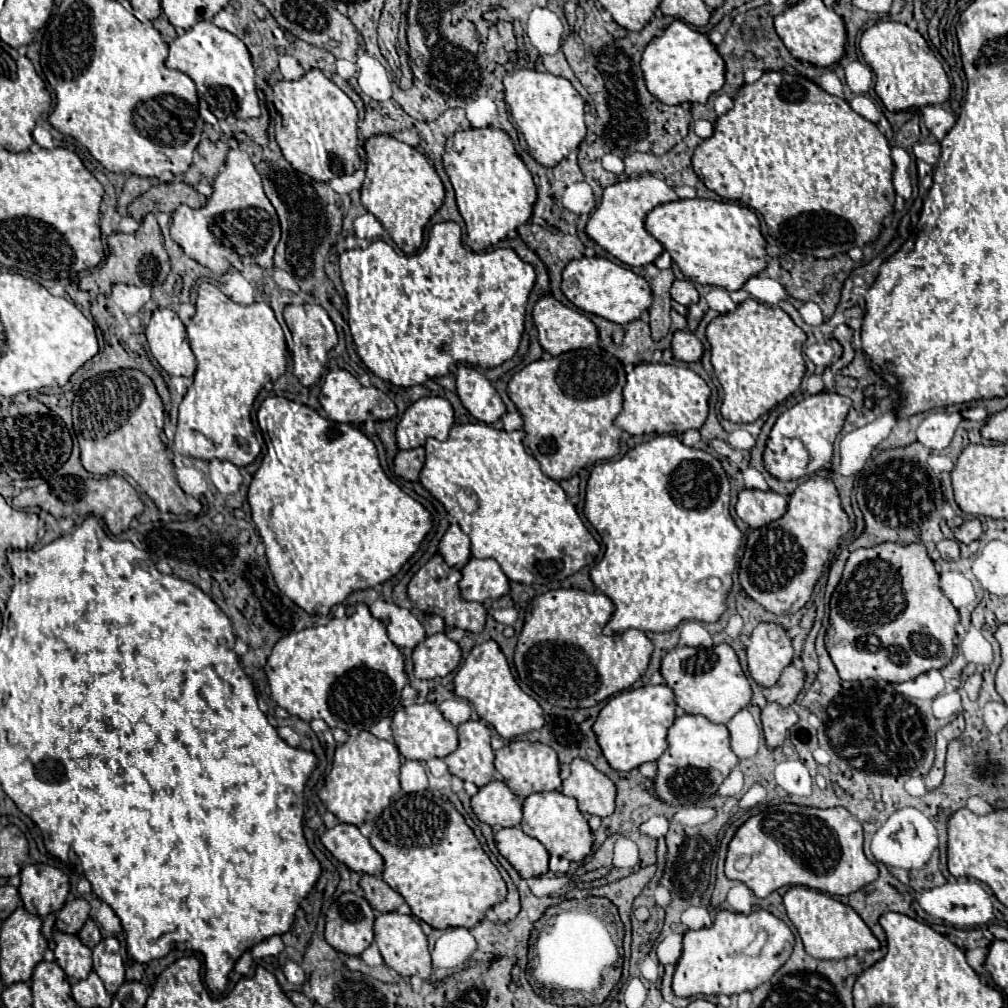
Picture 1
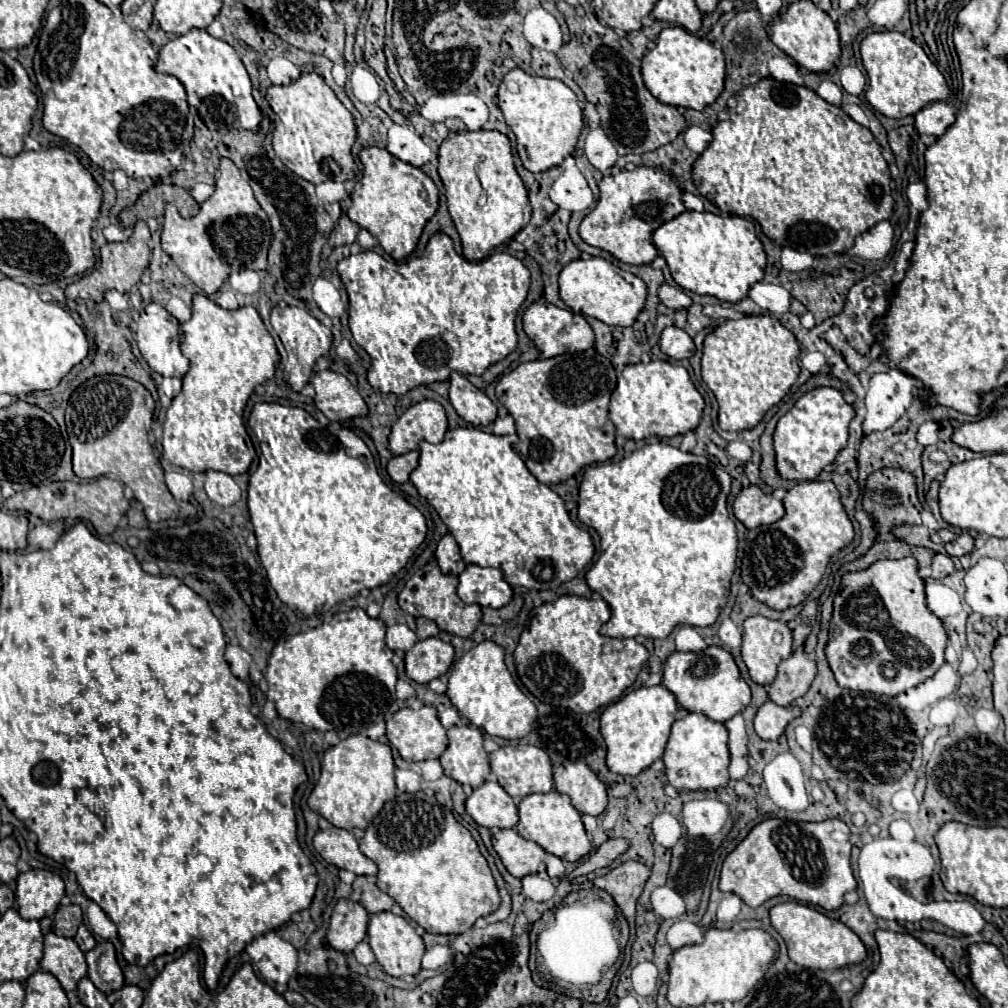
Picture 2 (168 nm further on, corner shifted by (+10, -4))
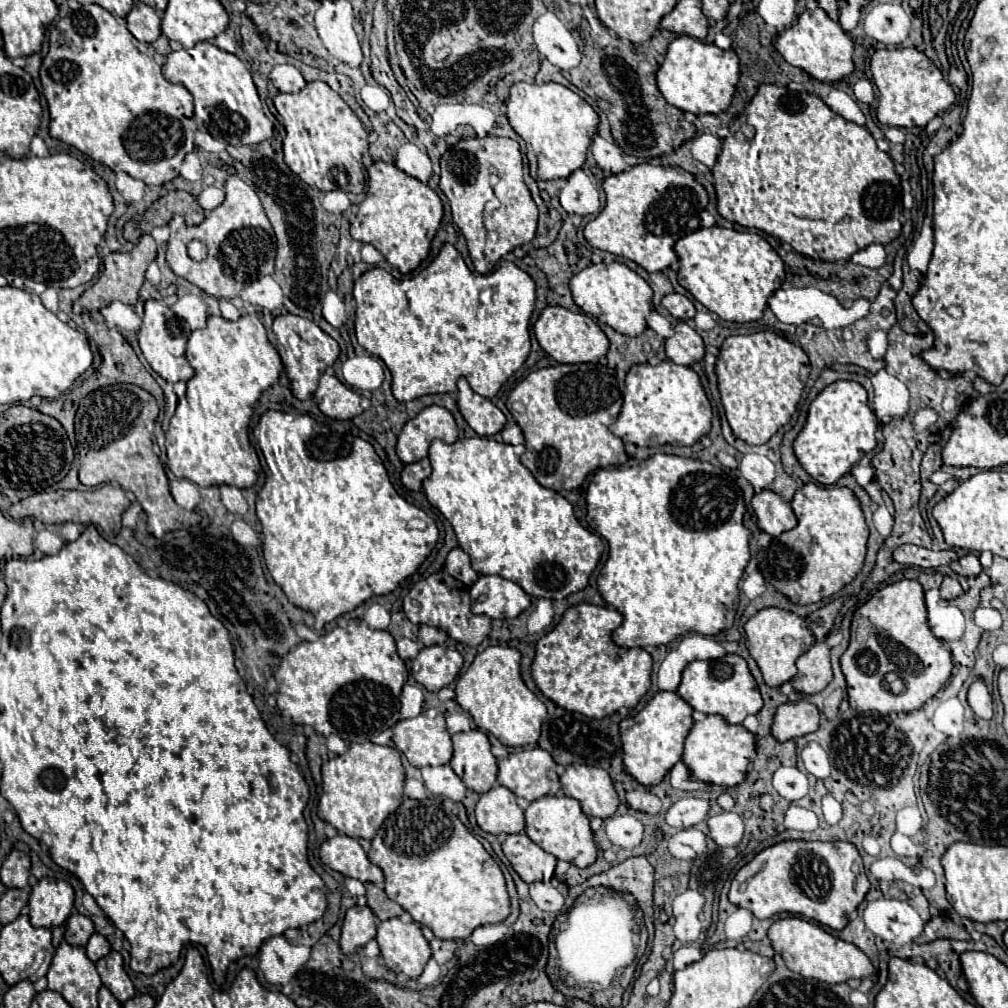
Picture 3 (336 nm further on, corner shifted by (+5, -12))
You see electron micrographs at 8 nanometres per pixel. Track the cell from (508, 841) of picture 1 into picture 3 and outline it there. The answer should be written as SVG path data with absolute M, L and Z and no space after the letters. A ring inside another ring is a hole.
M525 834L507 836L501 844L503 854L511 862L513 870L521 876L523 882L549 882L555 870L555 856L543 852L535 842L531 842Z

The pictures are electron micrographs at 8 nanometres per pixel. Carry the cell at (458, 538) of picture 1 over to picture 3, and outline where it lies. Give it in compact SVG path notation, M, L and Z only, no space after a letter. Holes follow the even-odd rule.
M453 548L453 550L447 554L445 570L447 570L453 578L461 580L465 586L471 586L471 584L477 580L477 572L471 568L469 556L467 556L461 548Z

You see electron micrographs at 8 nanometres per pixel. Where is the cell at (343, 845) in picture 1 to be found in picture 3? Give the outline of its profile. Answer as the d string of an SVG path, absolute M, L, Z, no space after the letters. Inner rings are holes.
M337 834L335 838L325 840L321 844L319 858L331 870L341 872L343 876L349 876L361 882L373 882L377 886L383 884L383 870L369 862L365 850L355 838Z

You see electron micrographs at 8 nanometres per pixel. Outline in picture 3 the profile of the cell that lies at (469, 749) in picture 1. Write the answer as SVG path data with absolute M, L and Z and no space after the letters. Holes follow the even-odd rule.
M469 730L453 734L453 772L473 792L489 792L497 780L497 760L491 754L487 734Z

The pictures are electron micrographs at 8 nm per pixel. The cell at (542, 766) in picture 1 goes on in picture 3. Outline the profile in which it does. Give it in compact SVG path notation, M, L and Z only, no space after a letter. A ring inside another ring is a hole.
M541 748L511 752L505 758L497 758L497 766L497 782L527 802L543 796L555 796L561 790L559 776L555 772L557 764L549 752Z

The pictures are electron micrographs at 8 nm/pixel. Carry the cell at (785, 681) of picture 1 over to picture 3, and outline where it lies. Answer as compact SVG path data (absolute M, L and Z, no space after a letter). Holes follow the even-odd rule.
M815 642L797 660L797 674L791 680L791 686L799 694L817 694L831 682L831 678L829 646L825 642Z

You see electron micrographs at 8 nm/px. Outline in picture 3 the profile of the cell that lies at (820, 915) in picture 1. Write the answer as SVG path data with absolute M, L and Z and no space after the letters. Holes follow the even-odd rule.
M789 916L789 918L773 922L769 928L769 940L773 948L783 956L787 968L805 978L815 978L827 984L837 984L849 978L867 978L873 974L871 960L855 944L835 938L833 934L825 932L821 926L809 920L797 918L797 916Z

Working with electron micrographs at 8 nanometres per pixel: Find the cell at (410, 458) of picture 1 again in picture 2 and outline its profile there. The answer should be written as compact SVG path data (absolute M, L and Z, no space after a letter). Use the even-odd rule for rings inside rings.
M408 452L408 454L402 454L402 456L394 456L388 462L388 474L390 474L390 478L394 482L398 482L398 484L408 482L410 472L418 466L418 458L420 458L418 452Z

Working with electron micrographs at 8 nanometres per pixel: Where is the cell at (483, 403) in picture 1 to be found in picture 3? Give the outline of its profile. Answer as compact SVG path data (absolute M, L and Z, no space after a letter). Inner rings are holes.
M459 378L457 390L459 412L479 436L495 436L503 430L505 414L493 402L475 394L465 378Z

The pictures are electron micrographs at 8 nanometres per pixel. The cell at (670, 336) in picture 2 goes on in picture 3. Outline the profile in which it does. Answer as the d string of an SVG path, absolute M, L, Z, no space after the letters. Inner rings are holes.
M679 322L675 326L675 334L665 340L665 354L675 364L691 366L695 362L701 362L705 356L703 340L691 326L687 326L685 322Z

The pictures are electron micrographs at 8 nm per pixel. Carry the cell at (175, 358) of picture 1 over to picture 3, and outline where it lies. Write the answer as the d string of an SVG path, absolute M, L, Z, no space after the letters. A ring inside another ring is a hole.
M147 300L145 302L145 316L143 316L143 324L139 330L139 348L145 356L145 360L149 362L149 366L167 382L187 382L193 378L193 368L189 366L187 358L185 358L185 346L187 346L187 336L191 334L189 324L181 318L175 316L175 312L157 302L157 300Z

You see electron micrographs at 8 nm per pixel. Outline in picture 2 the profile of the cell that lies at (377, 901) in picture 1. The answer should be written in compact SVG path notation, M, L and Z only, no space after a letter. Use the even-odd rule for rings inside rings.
M358 876L352 884L354 892L360 894L360 904L370 912L370 914L376 914L376 912L384 912L384 910L390 910L392 904L394 904L394 898L388 896L386 892L382 892L374 878L368 878L368 876Z

